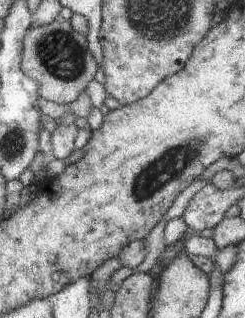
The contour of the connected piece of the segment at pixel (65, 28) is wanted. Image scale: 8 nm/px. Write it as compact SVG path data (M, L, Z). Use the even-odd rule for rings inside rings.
M57 19L50 24L31 25L23 40L21 71L38 87L38 94L61 105L69 105L95 77L97 65L88 48L88 40L73 30L70 22Z

